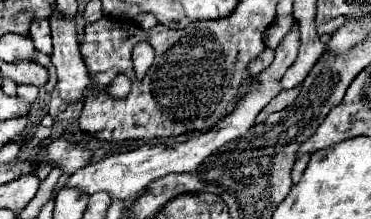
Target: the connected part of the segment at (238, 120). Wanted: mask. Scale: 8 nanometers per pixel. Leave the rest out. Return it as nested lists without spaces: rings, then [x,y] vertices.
[[[293,21],[293,27],[291,31],[285,35],[285,39],[279,43],[279,47],[275,49],[275,61],[271,63],[269,69],[263,71],[261,75],[261,81],[263,85],[259,89],[255,89],[255,93],[249,93],[249,97],[245,97],[239,107],[229,113],[225,119],[221,119],[221,123],[211,129],[209,133],[201,133],[199,137],[193,137],[185,143],[177,143],[173,147],[163,147],[163,145],[143,145],[135,151],[129,151],[129,153],[121,153],[121,155],[107,155],[103,157],[101,161],[91,161],[89,165],[85,165],[83,169],[79,169],[77,173],[69,175],[67,183],[63,185],[65,189],[73,187],[73,189],[79,189],[83,193],[97,193],[97,191],[105,191],[111,199],[119,199],[119,201],[127,201],[127,203],[135,203],[139,199],[139,195],[143,193],[143,189],[153,181],[153,179],[159,179],[167,173],[185,173],[185,171],[193,171],[197,169],[215,149],[223,147],[225,143],[233,141],[233,139],[239,139],[241,135],[245,135],[253,123],[255,123],[255,117],[257,113],[271,101],[271,97],[275,97],[281,89],[275,89],[275,77],[281,77],[285,73],[285,69],[297,59],[297,53],[299,53],[299,45],[301,45],[301,39],[299,39],[299,23]]]

